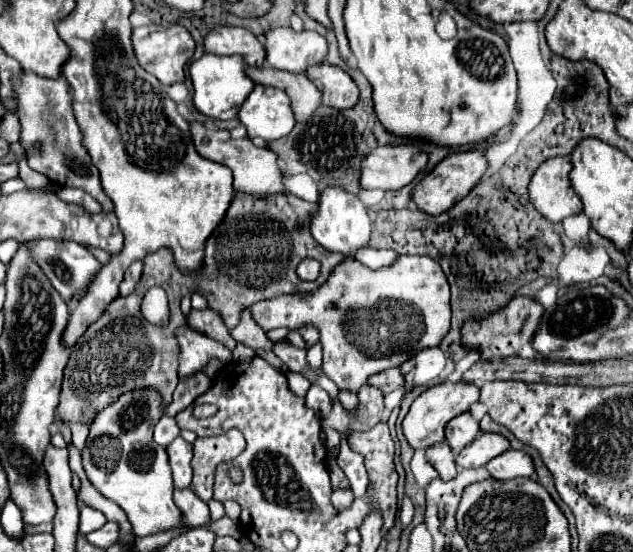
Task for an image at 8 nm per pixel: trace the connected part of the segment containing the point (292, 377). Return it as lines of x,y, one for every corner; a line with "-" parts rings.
288,371
288,373
286,373
286,377
288,377
290,391
292,391
294,395
298,395
298,397
306,397
306,393
308,393
308,389
310,389
308,379
306,379
306,377
302,377
300,373
292,373
292,371

